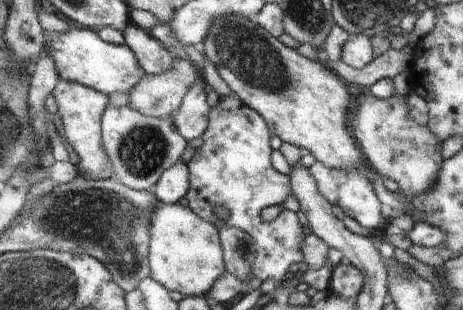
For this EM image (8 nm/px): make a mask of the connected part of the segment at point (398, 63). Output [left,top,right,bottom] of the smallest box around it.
[329,49,413,88]

